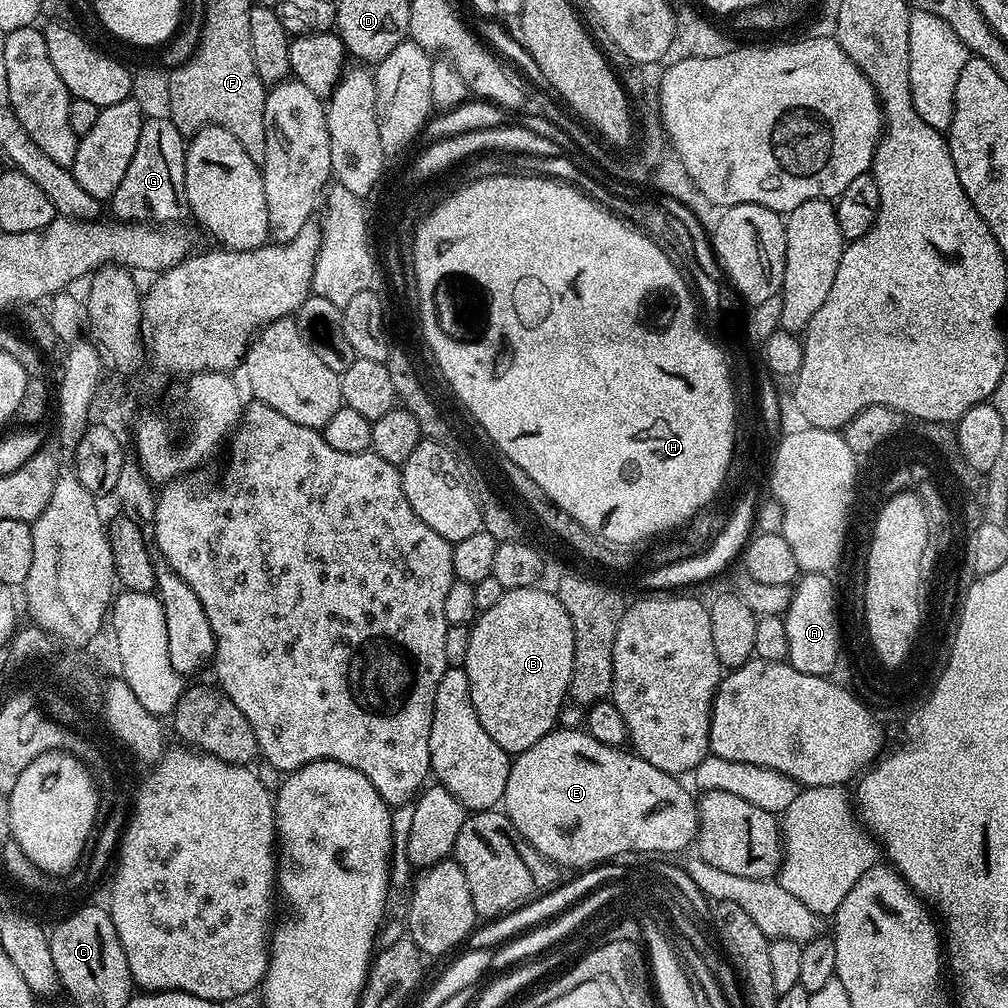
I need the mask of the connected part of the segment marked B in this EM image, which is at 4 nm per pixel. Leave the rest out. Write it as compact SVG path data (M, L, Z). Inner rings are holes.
M541 586L531 588L510 588L504 591L502 598L498 598L495 606L490 606L490 610L479 613L470 628L470 646L466 650L466 658L462 665L468 681L470 682L470 698L474 702L474 710L478 714L478 722L482 722L482 730L502 746L509 754L519 754L525 752L538 738L542 738L547 732L557 727L560 716L560 707L564 704L564 696L569 695L572 686L572 667L574 666L574 626L570 622L570 614L566 614L566 606L558 599L555 591L548 592Z

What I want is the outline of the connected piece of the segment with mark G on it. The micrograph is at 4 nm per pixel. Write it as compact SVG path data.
M167 115L145 119L142 134L138 134L134 158L130 158L130 166L126 166L126 174L111 198L111 215L120 222L176 222L172 220L187 217L190 209L184 189L185 147L185 133L180 132Z

